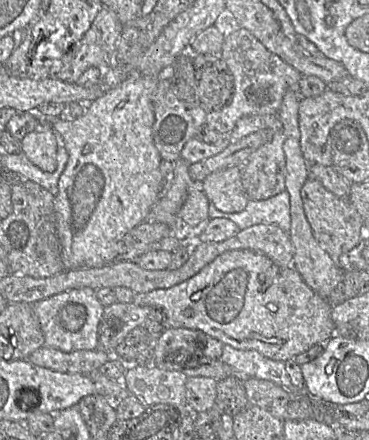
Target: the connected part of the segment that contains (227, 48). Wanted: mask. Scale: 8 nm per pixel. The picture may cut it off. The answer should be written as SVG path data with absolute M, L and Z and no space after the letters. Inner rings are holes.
M244 28L229 31L220 54L227 64L234 78L234 94L229 105L220 110L207 113L205 123L222 135L229 135L237 121L250 114L277 114L285 92L288 89L298 91L299 80L302 74L295 68L284 62L279 56L270 52L251 32Z

